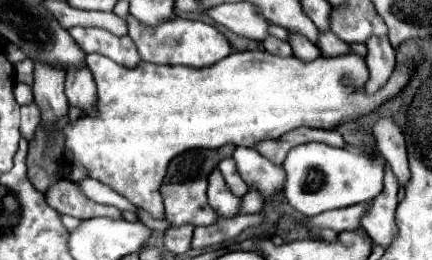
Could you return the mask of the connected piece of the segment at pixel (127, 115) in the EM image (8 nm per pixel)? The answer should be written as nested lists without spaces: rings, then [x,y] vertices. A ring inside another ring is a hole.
[[[255,49],[255,51],[243,51],[243,53],[231,53],[227,55],[223,61],[217,61],[215,65],[209,65],[209,67],[203,67],[203,69],[195,69],[195,67],[189,67],[189,65],[153,65],[153,63],[139,63],[137,67],[133,69],[127,69],[123,65],[117,65],[115,61],[111,61],[109,57],[103,57],[103,55],[87,55],[85,57],[87,61],[87,67],[91,69],[93,73],[93,79],[97,83],[97,113],[93,115],[81,115],[79,119],[75,121],[69,121],[65,127],[63,127],[63,135],[65,135],[65,151],[71,153],[71,163],[75,165],[81,165],[87,175],[91,179],[97,179],[101,181],[103,185],[111,187],[113,191],[117,191],[119,195],[123,195],[125,199],[129,199],[133,205],[137,205],[139,209],[145,209],[147,213],[151,213],[151,217],[163,217],[165,215],[165,209],[163,209],[163,199],[161,199],[161,193],[159,193],[159,187],[161,187],[161,181],[165,177],[165,171],[167,171],[167,165],[169,161],[187,151],[187,149],[219,149],[227,143],[231,145],[241,145],[241,147],[251,147],[259,141],[265,141],[265,139],[277,139],[297,127],[317,127],[317,129],[333,129],[337,127],[343,119],[355,119],[355,117],[361,117],[365,113],[371,113],[375,111],[377,107],[381,107],[383,103],[387,103],[395,93],[399,93],[403,89],[403,85],[409,81],[409,71],[407,65],[405,67],[397,67],[395,73],[391,75],[391,79],[387,81],[387,85],[373,97],[367,97],[363,93],[363,85],[367,81],[367,65],[365,65],[365,59],[355,55],[355,53],[347,53],[347,55],[339,55],[339,57],[317,57],[315,61],[299,61],[297,57],[277,57],[277,55],[271,55],[267,53],[265,49]],[[343,75],[349,75],[349,83],[341,83],[341,77]]]

